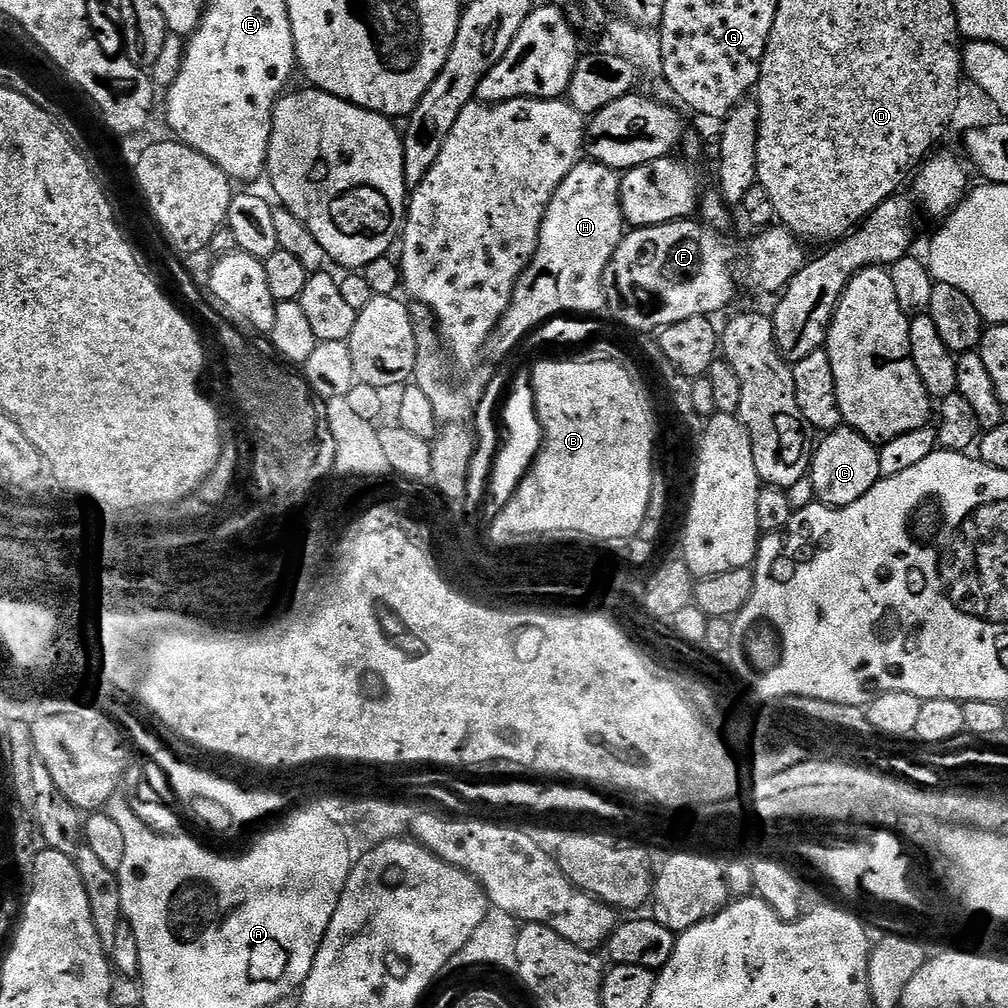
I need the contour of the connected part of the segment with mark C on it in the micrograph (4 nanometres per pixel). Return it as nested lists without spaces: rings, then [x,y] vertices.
[[[841,426],[827,433],[820,445],[815,445],[810,456],[810,479],[814,486],[814,494],[819,503],[829,508],[845,508],[850,502],[858,502],[862,494],[866,494],[881,480],[877,445],[870,443],[860,432]]]

